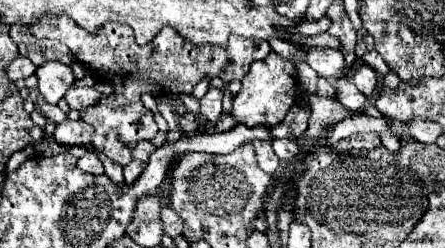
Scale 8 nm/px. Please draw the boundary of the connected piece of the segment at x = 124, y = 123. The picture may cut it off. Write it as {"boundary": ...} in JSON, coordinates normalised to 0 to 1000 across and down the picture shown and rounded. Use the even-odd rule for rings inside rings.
{"boundary":[[[101,69],[97,85],[65,109],[70,141],[97,157],[128,157],[146,173],[173,246],[182,246],[196,278],[204,278],[227,327],[249,335],[254,375],[236,383],[227,375],[218,423],[204,423],[182,448],[182,472],[213,512],[213,601],[227,601],[245,625],[249,649],[267,665],[285,665],[294,641],[299,593],[317,560],[344,560],[357,528],[344,456],[321,423],[317,383],[357,383],[357,375],[393,379],[396,371],[427,379],[434,351],[470,310],[497,310],[506,335],[524,319],[546,319],[560,286],[560,262],[569,246],[591,242],[604,214],[609,190],[591,157],[542,157],[519,149],[506,190],[488,181],[429,181],[411,149],[402,149],[384,109],[362,117],[348,157],[330,181],[312,185],[303,173],[299,121],[288,101],[265,93],[240,93],[227,133],[209,141],[191,117],[173,109],[160,77],[137,69]],[[380,262],[393,262],[389,278]],[[299,266],[306,266],[303,286]]]}

